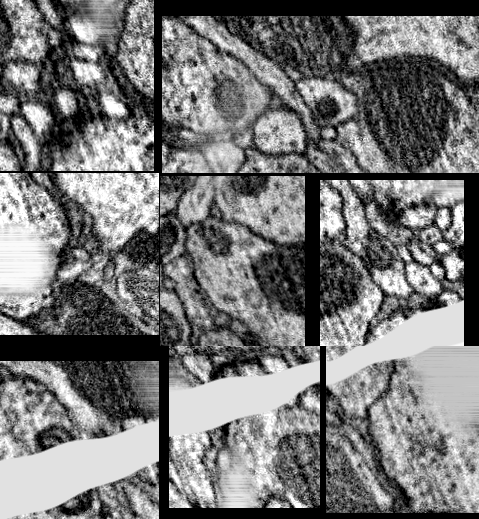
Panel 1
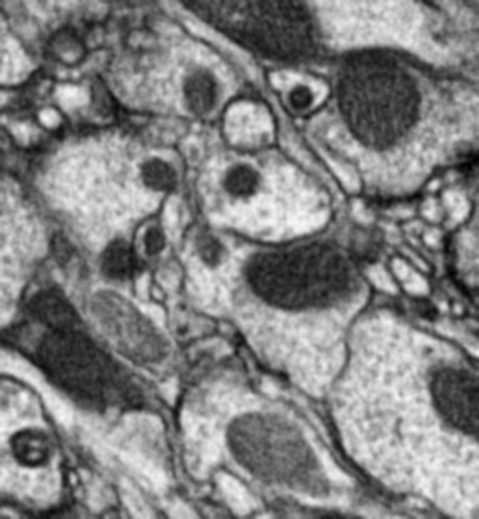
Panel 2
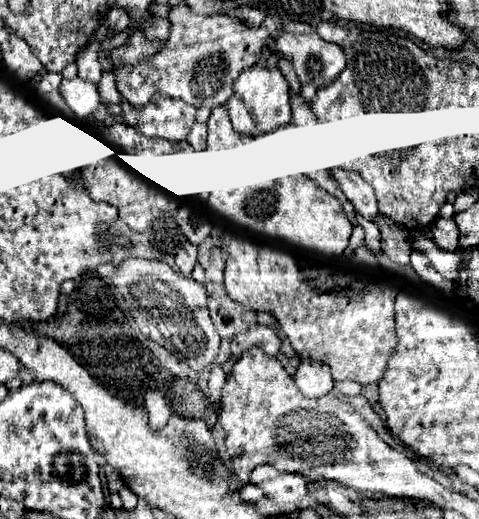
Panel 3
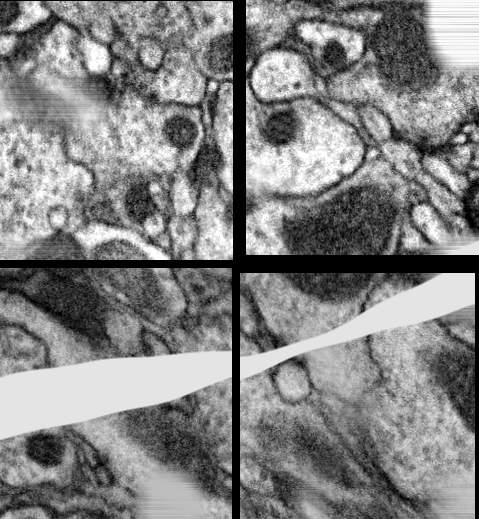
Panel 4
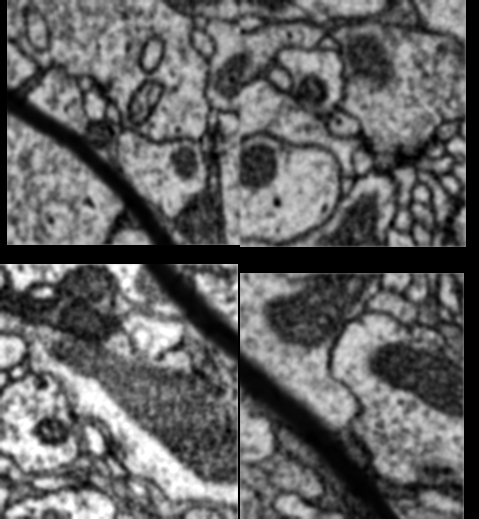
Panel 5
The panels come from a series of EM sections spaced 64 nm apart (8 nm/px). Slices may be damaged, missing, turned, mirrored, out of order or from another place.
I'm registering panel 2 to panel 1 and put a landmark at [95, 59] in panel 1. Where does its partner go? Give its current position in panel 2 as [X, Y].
[76, 77]

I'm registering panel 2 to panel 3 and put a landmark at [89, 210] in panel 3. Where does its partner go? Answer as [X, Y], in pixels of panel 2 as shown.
[49, 216]

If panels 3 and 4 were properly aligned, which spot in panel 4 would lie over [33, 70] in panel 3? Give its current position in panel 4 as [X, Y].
[45, 17]

